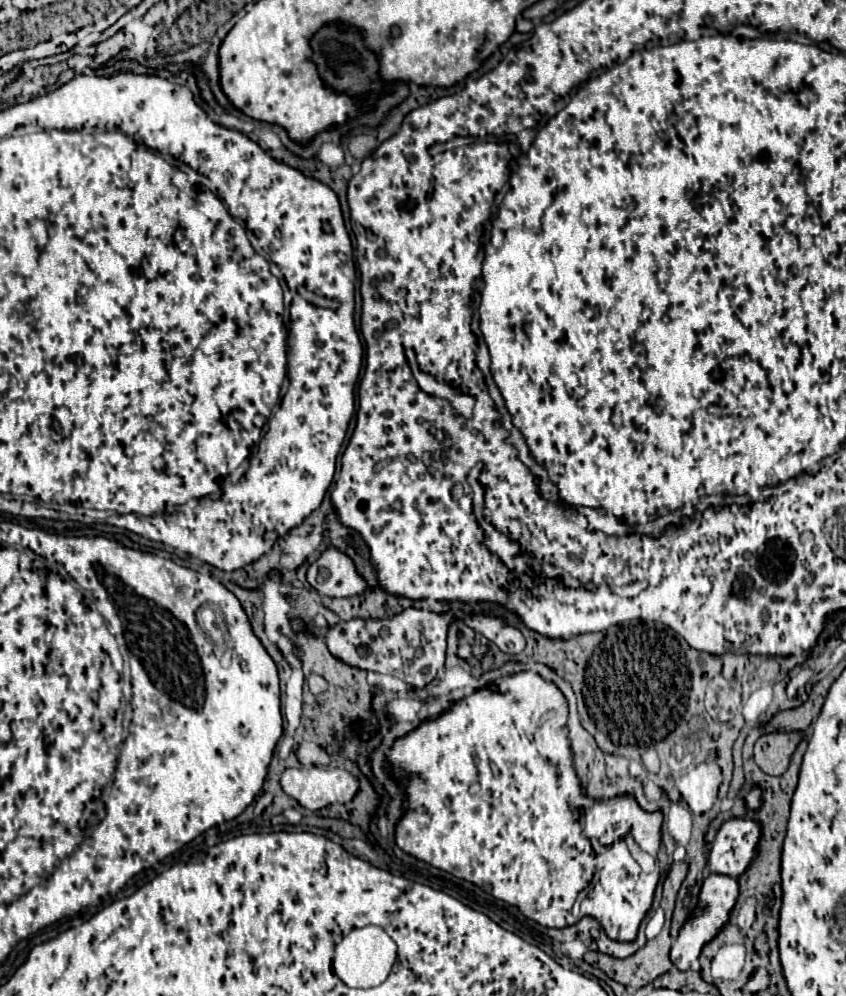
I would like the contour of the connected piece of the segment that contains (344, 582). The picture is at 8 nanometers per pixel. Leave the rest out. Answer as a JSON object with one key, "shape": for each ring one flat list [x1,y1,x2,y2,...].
{"shape":[[328,548,320,558,308,568,306,580,322,596,344,598,364,592,366,582,356,574,354,562,342,554,338,548]]}

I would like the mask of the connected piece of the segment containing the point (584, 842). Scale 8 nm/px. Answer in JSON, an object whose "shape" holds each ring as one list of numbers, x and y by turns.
{"shape":[[520,672,516,676,508,676,508,678,498,680,498,686,504,690,504,694,492,694,488,690,480,690,480,692,468,696,466,700,462,700,460,704,454,704,452,710,446,712,444,716,440,716,438,720,424,722,412,734,404,736,402,740,398,740,390,748,388,760,394,766,394,774,408,776,406,816,396,826,396,844,404,852,416,856,418,860,428,862,430,866,440,868,456,878,468,880,468,882,476,884,478,888,482,888,484,892,490,892,494,898,516,906,526,918,542,924,542,926,566,928,570,924,576,924,584,916,592,916,600,922,600,926,606,930,606,934,612,940,618,940,618,942,634,940,644,914,652,906,652,896,654,896,654,888,660,878,660,870,650,872,650,874,646,874,644,870,638,870,638,862,632,858,630,844,634,842,644,852,658,852,662,814,660,812,652,812,652,814,644,812,642,808,638,808,636,800,630,796,624,796,618,800,606,800,606,802,596,802,596,800,590,800,588,796,584,796,582,788,578,788,578,778,574,776,574,770,570,764,570,742,566,736,566,728,564,728,566,716,568,716,566,700,554,684,542,680,534,672]]}

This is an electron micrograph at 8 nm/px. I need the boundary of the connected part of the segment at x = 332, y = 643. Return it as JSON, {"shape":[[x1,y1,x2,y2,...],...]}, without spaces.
{"shape":[[408,608,402,616,388,620,348,620,338,622,326,632,326,646,330,654,354,668,378,674,390,674,398,680,404,680,412,688,426,688,444,672,444,654,446,654,446,632,452,614,442,616,430,610]]}

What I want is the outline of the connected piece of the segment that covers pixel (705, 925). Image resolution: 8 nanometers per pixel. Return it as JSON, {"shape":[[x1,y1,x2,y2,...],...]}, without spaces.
{"shape":[[706,874,702,880,702,888,698,894,698,904,696,908,690,912,688,920,684,922,684,926,678,932,678,938,672,944,670,950,670,960,674,962,674,966,678,970,688,970,700,956,702,948,714,940,718,936,718,932,730,922,730,912,738,900,738,880,730,878,730,876,722,876,722,874]]}

